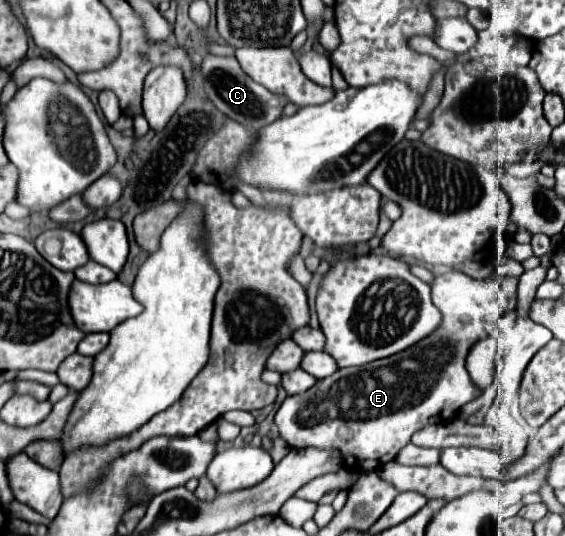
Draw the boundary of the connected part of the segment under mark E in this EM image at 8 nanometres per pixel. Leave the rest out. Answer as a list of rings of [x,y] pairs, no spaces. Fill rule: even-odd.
[[[446,272],[442,276],[436,276],[432,282],[432,302],[442,312],[442,326],[428,338],[420,340],[416,346],[410,346],[408,350],[394,354],[392,358],[384,358],[380,362],[370,362],[368,366],[358,368],[340,368],[332,376],[316,380],[316,384],[296,396],[288,396],[282,406],[276,412],[276,426],[280,430],[280,436],[292,446],[292,448],[336,448],[344,456],[344,466],[352,468],[352,456],[354,460],[370,460],[370,462],[358,462],[360,468],[372,464],[372,468],[382,466],[396,458],[400,448],[404,448],[412,434],[428,424],[450,420],[464,404],[478,398],[482,392],[480,388],[470,380],[470,374],[464,366],[468,350],[474,342],[488,336],[502,314],[516,312],[518,308],[518,278],[510,276],[494,276],[486,280],[470,278],[462,272]]]

